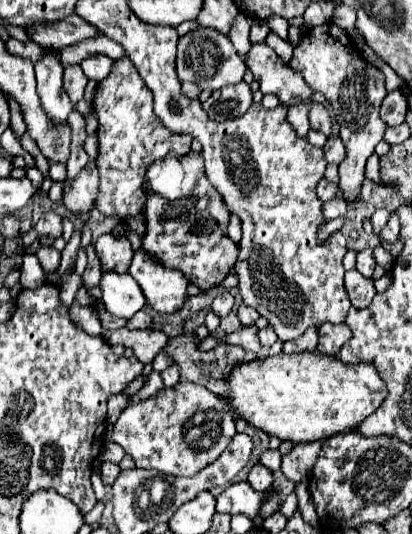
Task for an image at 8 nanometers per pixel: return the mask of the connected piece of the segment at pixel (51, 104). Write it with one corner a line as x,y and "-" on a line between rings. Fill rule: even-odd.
54,51
46,53
36,65
36,81
38,81
38,97
42,103
42,109
46,111
52,125
64,125
68,123
68,115
77,110
86,117
90,111
90,102
82,99
76,105
68,99
64,87
62,87
62,67
54,55

